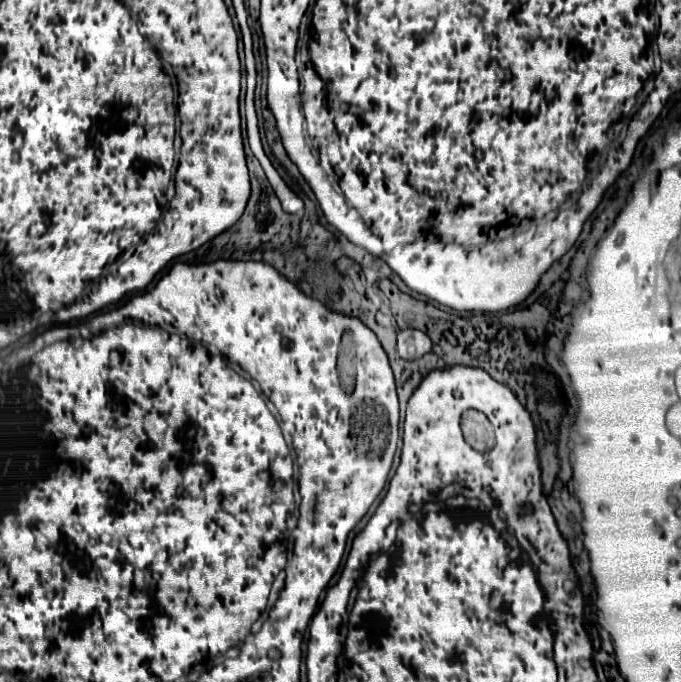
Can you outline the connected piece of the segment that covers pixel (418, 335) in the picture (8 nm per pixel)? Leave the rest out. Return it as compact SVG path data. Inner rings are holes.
M401 330L397 338L397 352L403 360L417 360L431 352L431 338L421 330Z

